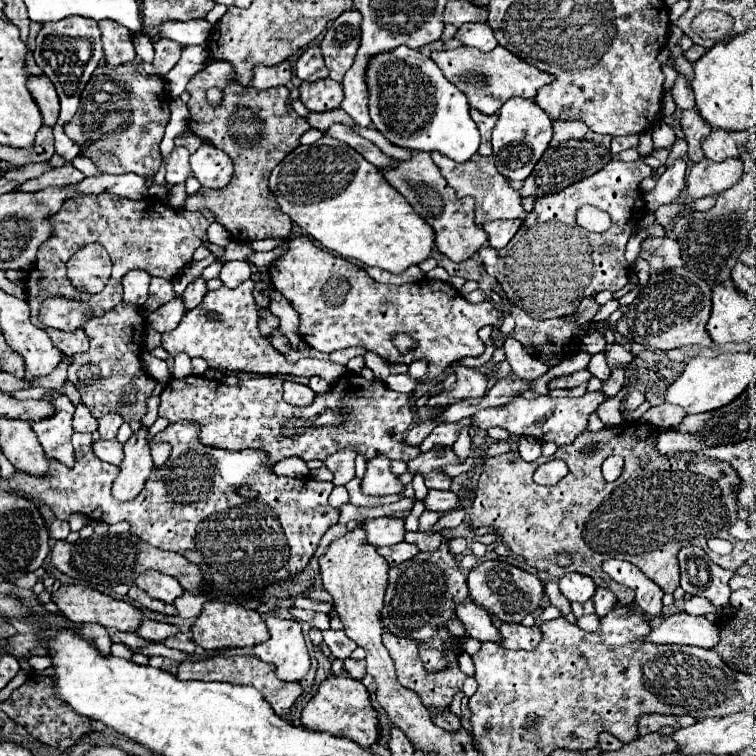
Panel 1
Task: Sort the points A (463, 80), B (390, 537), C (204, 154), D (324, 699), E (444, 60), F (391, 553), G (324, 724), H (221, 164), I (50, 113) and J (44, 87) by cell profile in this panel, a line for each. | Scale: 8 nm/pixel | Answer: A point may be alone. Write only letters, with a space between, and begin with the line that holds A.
A E
B
C H
D G
F
I J

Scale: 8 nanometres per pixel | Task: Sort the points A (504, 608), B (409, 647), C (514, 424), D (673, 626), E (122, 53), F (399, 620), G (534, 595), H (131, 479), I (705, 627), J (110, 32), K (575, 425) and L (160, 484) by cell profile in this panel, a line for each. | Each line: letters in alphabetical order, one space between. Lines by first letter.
A G
B
C K
D I
E J
F
H
L

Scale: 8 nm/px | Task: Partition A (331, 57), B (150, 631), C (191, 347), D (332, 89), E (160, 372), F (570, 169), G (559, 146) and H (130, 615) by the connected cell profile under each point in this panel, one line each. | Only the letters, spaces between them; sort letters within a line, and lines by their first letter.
A
B
C
D
E
F G
H

